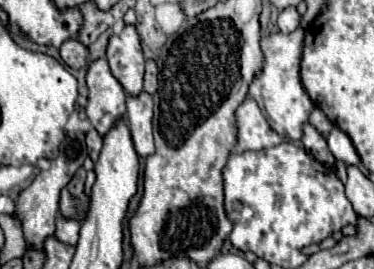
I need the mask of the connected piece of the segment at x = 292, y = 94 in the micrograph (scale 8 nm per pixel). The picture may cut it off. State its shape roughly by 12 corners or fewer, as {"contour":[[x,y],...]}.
{"contour":[[304,29],[262,37],[250,85],[270,127],[302,137],[314,109],[302,79]]}

